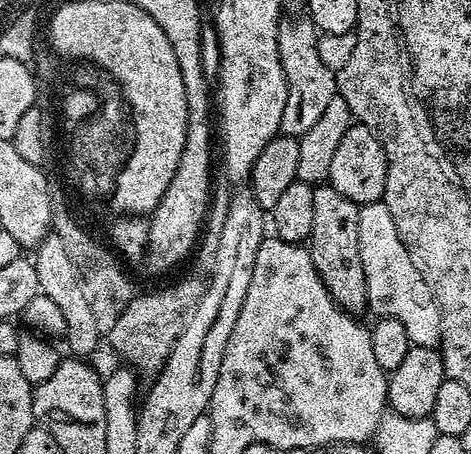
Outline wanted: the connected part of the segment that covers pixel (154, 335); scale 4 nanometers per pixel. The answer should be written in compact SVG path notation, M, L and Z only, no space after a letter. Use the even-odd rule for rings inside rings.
M211 182L209 213L195 250L195 257L192 259L194 262L189 275L171 283L170 286L163 287L162 290L153 290L150 294L138 293L131 300L131 304L123 308L123 316L119 316L119 321L107 333L107 342L109 340L114 352L125 361L122 363L135 368L138 375L156 376L160 373L165 361L171 356L171 348L175 348L175 340L179 340L203 292L207 292L209 278L213 274L215 252L219 252L219 236L223 232L223 224L227 221L230 197L230 182Z

